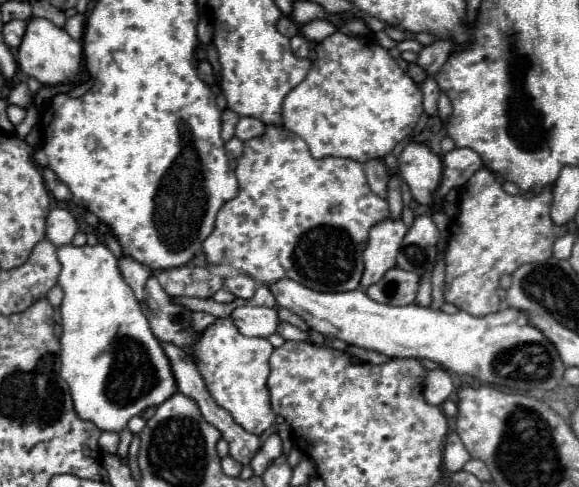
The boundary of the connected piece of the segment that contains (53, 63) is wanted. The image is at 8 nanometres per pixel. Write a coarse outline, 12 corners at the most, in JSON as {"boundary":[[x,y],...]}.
{"boundary":[[31,17],[19,69],[45,85],[79,79],[81,43]]}

